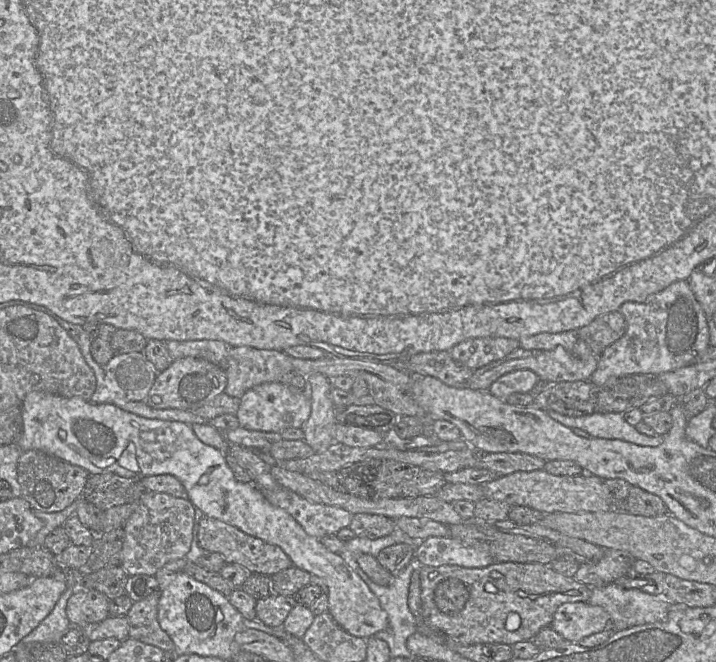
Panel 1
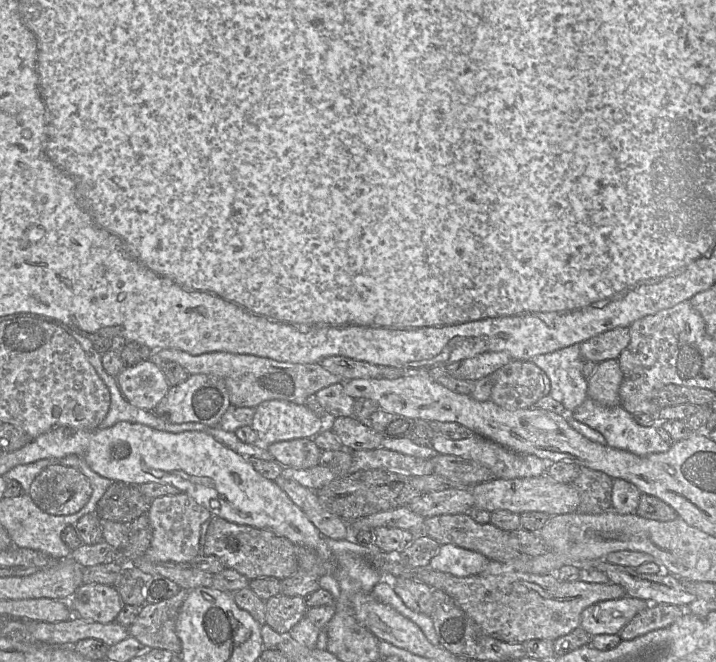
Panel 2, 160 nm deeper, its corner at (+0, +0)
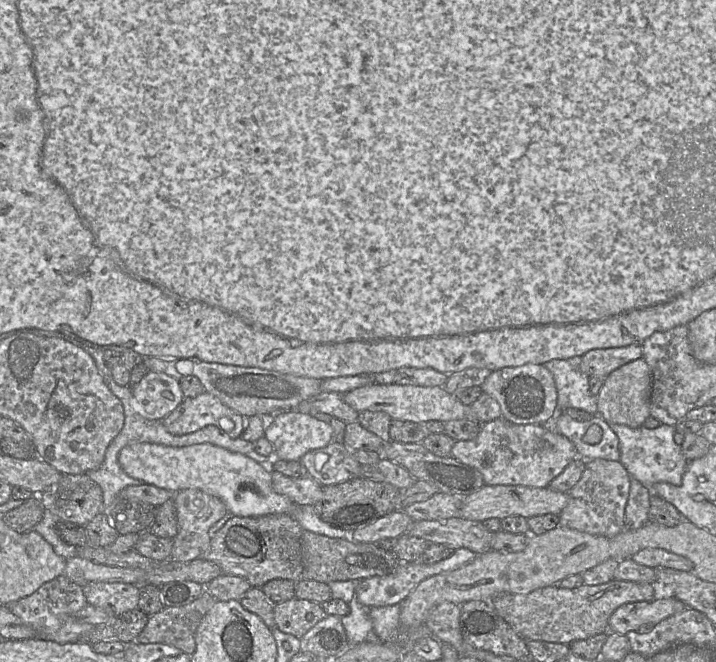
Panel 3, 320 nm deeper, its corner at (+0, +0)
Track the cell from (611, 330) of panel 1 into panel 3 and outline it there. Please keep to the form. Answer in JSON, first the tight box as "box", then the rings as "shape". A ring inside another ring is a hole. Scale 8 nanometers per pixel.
{"box":[581,343,642,379],"shape":[[[633,343],[626,346],[597,348],[581,356],[582,370],[588,377],[605,379],[620,366],[642,357],[642,345]]]}

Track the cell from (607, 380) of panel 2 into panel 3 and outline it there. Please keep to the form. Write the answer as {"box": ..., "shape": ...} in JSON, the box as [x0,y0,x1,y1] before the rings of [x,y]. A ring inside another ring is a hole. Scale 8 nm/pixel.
{"box":[597,357,652,428],"shape":[[[641,357],[612,371],[597,395],[598,414],[609,424],[622,424],[632,428],[643,426],[650,417],[652,375],[647,362]]]}

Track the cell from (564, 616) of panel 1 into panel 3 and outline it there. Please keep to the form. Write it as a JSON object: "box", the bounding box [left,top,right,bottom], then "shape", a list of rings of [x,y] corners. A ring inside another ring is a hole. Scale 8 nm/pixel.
{"box":[608,596,687,635],"shape":[[[673,596],[623,604],[610,616],[608,632],[620,635],[630,631],[646,633],[662,620],[684,609],[687,609],[686,605]]]}

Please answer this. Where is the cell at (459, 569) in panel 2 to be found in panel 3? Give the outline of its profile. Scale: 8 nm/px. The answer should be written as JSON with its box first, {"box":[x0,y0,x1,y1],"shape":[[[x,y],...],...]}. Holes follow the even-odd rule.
{"box":[356,548,476,608],"shape":[[[460,548],[447,559],[444,559],[435,564],[416,563],[402,563],[398,569],[387,576],[371,577],[356,582],[356,598],[366,608],[385,607],[392,605],[400,605],[412,591],[424,580],[442,573],[456,570],[476,557],[476,554],[466,548]]]}

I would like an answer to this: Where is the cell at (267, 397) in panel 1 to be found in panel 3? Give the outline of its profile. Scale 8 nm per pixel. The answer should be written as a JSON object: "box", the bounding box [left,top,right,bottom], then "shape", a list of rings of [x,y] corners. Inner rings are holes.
{"box":[264,410,333,461],"shape":[[[294,410],[280,411],[268,417],[264,435],[273,445],[273,458],[286,461],[300,461],[307,452],[333,441],[329,423]]]}

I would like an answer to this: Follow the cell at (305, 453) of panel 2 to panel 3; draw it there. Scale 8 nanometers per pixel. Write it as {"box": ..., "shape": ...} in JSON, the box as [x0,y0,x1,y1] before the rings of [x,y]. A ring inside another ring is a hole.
{"box":[300,441,362,487],"shape":[[[332,441],[323,448],[311,450],[302,456],[300,462],[306,467],[308,475],[323,487],[362,477],[362,465],[354,459],[350,449],[341,442]]]}

